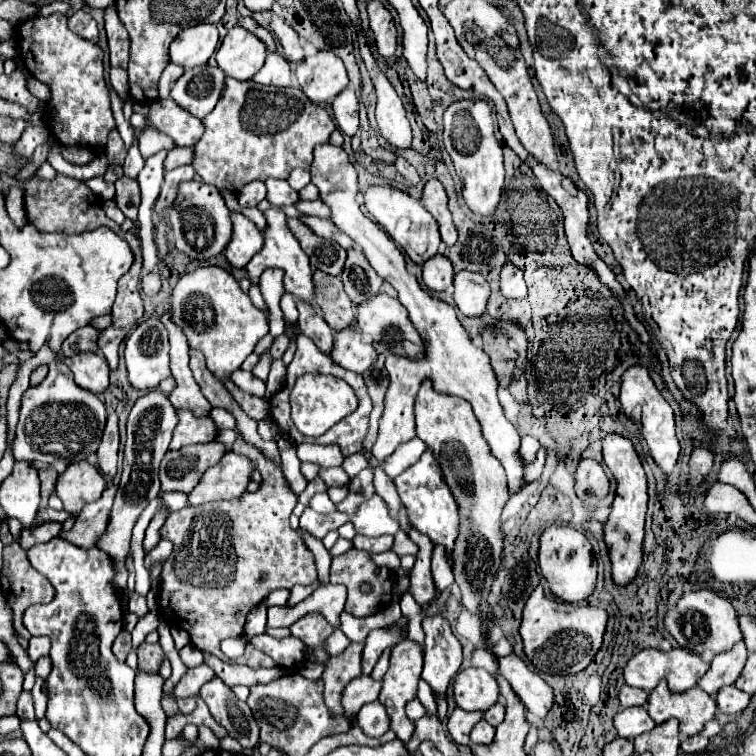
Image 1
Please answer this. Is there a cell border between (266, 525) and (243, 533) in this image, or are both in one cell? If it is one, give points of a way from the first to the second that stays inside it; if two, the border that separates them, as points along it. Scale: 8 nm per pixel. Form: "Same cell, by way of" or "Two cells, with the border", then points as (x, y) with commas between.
Same cell, by way of (260, 527)

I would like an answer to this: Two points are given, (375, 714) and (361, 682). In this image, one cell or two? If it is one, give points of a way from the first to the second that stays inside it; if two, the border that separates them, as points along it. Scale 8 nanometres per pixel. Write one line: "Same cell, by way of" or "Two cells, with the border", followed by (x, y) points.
Two cells, with the border (357, 717), (359, 710), (365, 704), (378, 701)

